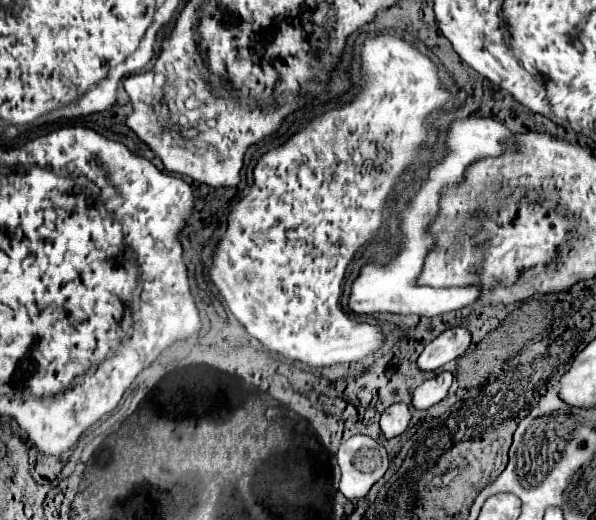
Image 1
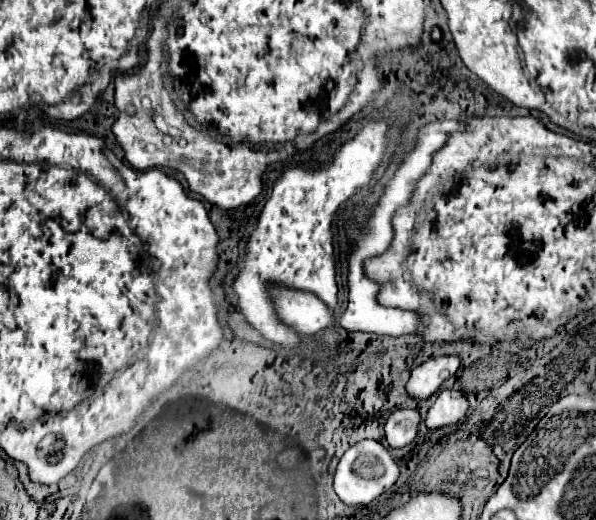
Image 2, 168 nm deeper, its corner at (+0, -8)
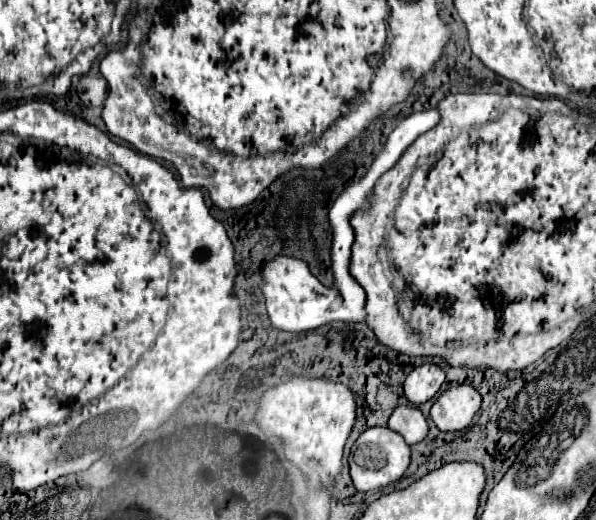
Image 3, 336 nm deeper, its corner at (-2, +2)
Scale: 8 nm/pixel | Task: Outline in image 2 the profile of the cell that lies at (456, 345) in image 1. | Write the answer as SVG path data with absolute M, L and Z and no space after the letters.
M437 356L423 362L411 372L411 378L407 382L407 394L415 400L431 398L447 378L455 376L457 368L459 356Z

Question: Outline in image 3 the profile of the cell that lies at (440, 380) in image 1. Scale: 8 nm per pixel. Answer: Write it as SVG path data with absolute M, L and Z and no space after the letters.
M459 384L445 390L431 406L431 420L441 432L463 430L471 426L481 406L481 396L473 386Z

